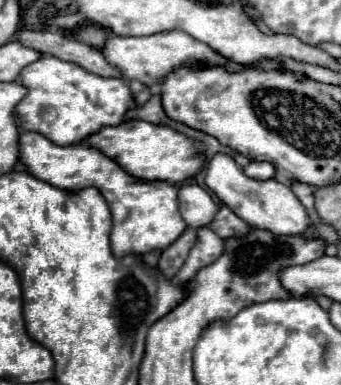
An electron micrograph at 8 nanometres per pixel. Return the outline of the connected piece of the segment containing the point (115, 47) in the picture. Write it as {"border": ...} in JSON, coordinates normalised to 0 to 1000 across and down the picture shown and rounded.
{"border":[[[525,78],[460,83],[437,94],[320,94],[296,125],[296,140],[361,192],[361,203],[408,208],[413,218],[472,218],[478,197],[490,197],[490,187],[501,187],[501,177],[519,177],[525,166],[660,166],[672,182],[718,177],[707,166],[660,156],[601,114]]]}

